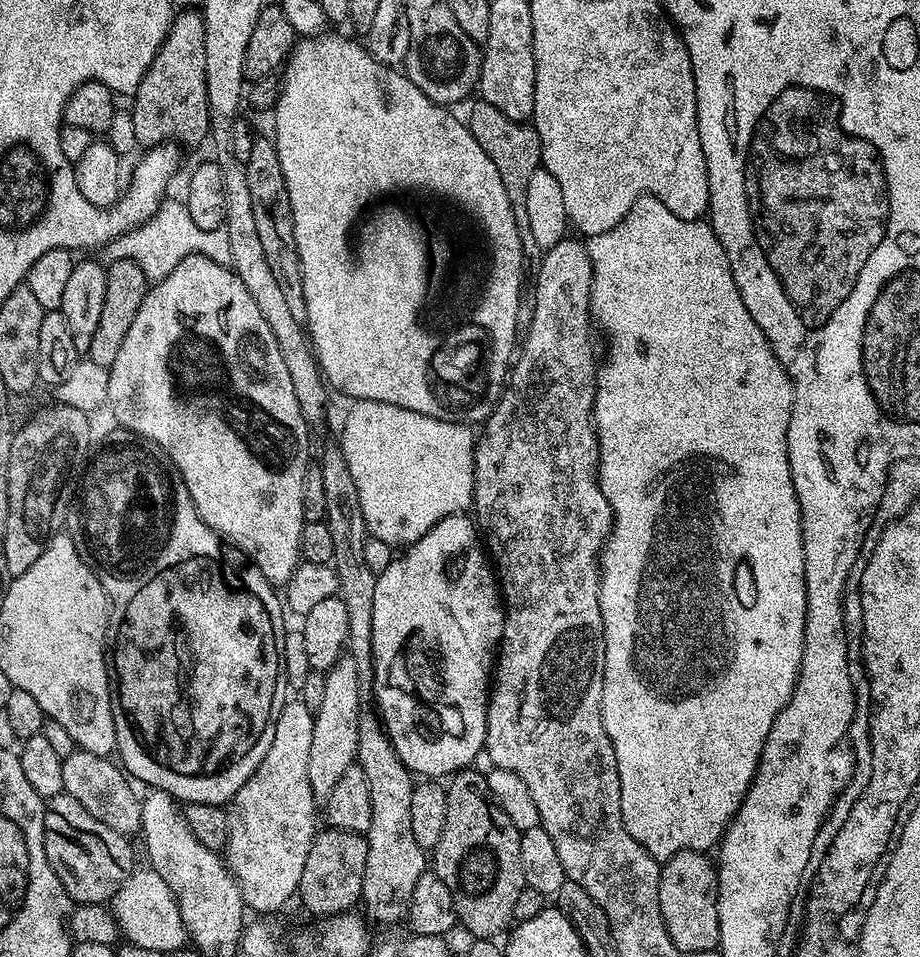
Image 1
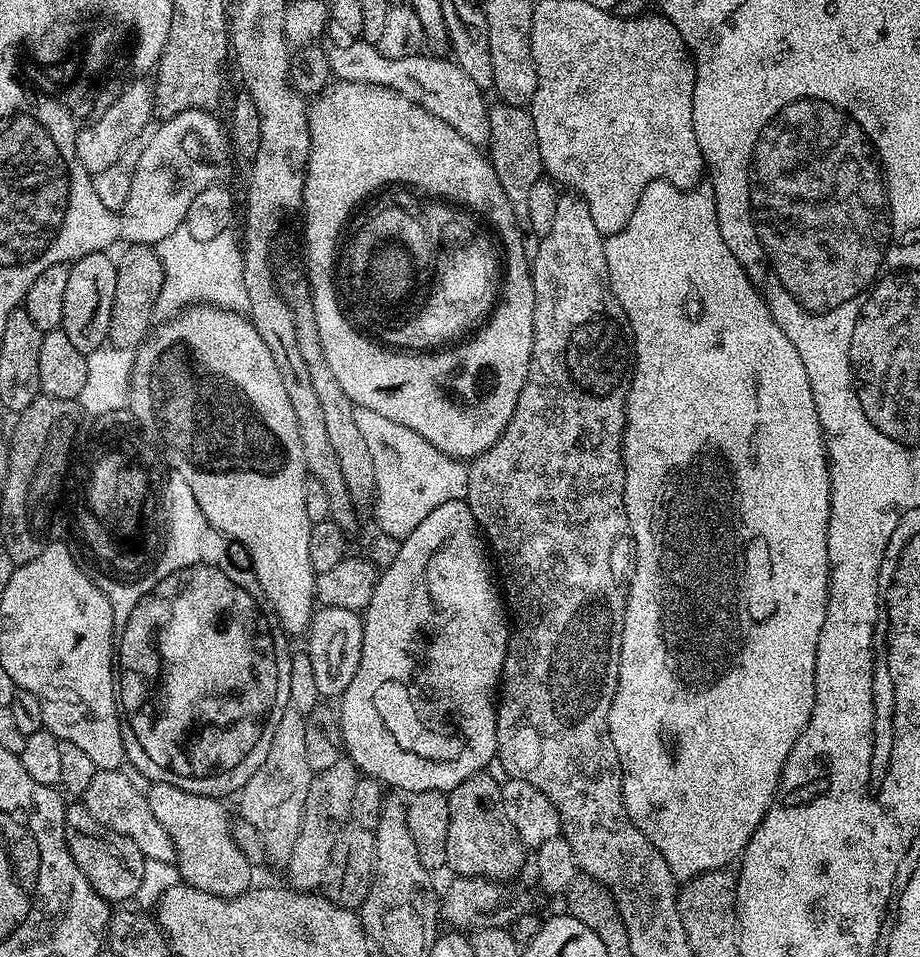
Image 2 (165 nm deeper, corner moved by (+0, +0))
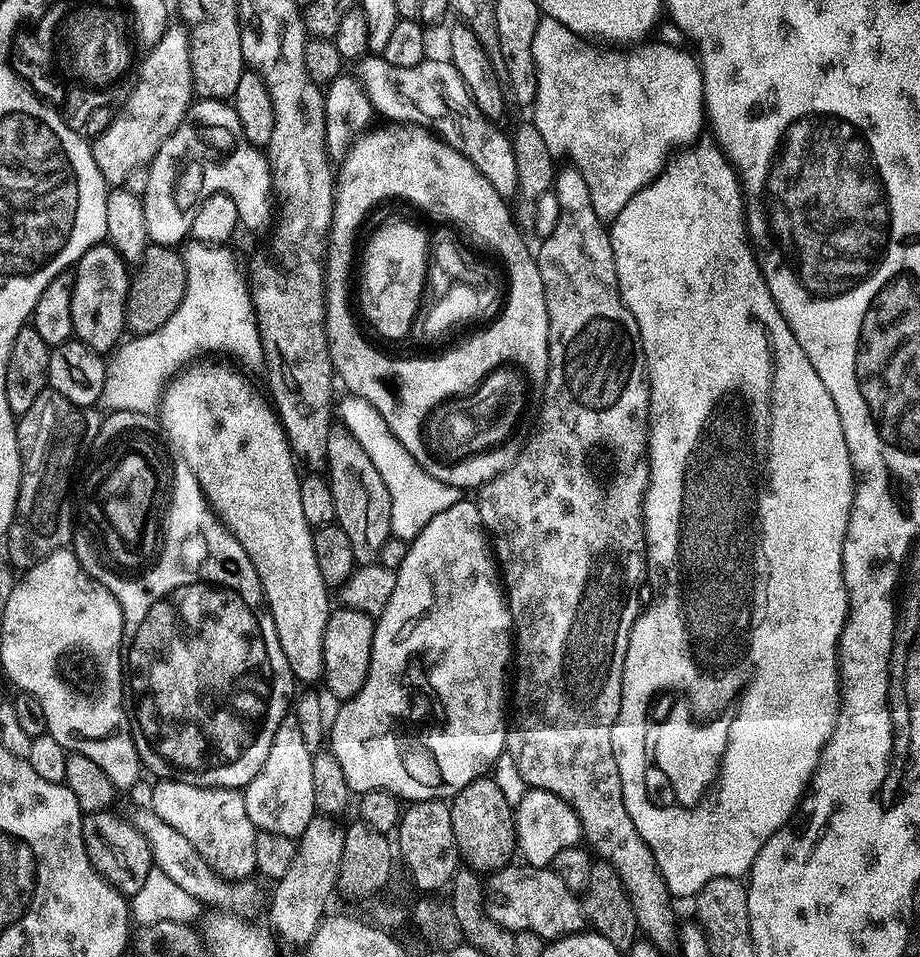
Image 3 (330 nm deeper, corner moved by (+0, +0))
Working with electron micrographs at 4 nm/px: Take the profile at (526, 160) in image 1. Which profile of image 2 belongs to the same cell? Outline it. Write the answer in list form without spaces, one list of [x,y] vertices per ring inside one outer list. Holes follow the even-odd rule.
[[[496,102],[496,105],[493,103],[488,109],[488,121],[490,122],[490,138],[486,145],[486,152],[498,174],[498,182],[502,182],[502,190],[506,198],[515,206],[517,217],[519,217],[518,227],[524,256],[531,262],[538,254],[542,238],[534,230],[524,204],[530,199],[530,189],[534,187],[534,182],[538,182],[545,175],[542,150],[538,150],[538,134],[534,130],[532,114],[528,108]]]

